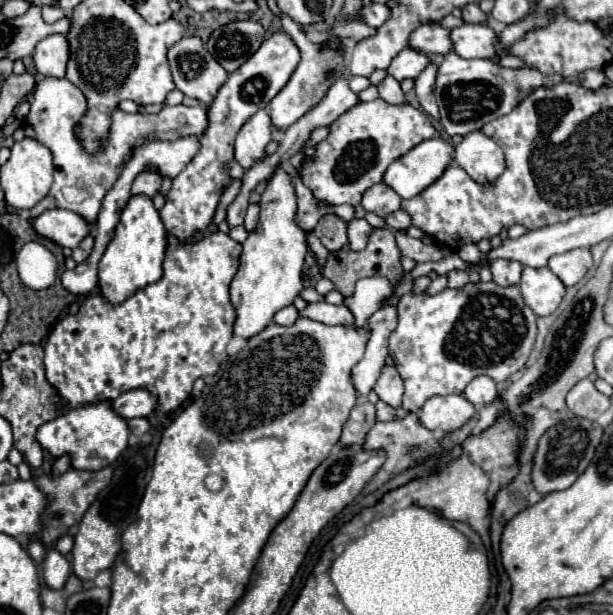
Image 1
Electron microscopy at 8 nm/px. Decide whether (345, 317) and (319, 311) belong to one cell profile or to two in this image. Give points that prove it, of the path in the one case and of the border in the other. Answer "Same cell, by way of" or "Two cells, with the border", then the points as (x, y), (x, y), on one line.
Same cell, by way of (331, 316)

